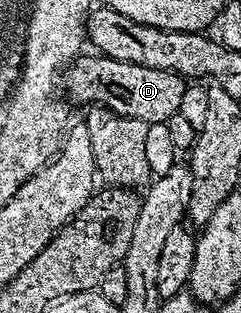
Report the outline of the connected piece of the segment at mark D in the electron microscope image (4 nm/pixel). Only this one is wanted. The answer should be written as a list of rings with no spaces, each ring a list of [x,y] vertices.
[[[78,56],[63,71],[63,94],[70,103],[100,104],[106,110],[144,122],[169,122],[180,111],[187,82],[163,68],[147,68],[104,56]]]

